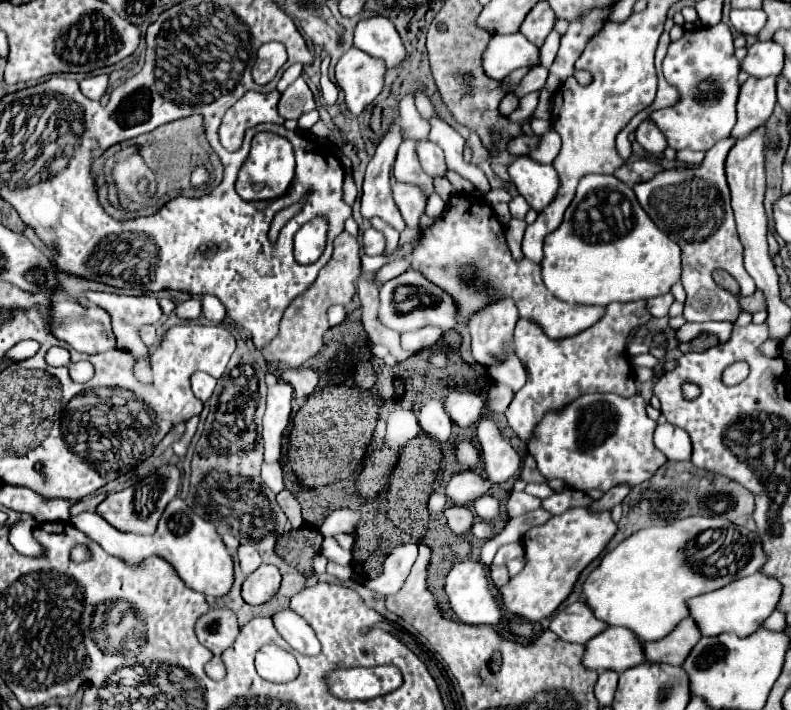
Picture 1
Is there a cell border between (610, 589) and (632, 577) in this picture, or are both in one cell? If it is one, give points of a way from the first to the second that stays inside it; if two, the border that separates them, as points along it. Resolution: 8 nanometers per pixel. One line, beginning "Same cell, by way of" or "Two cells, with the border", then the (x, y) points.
Same cell, by way of (621, 588)

